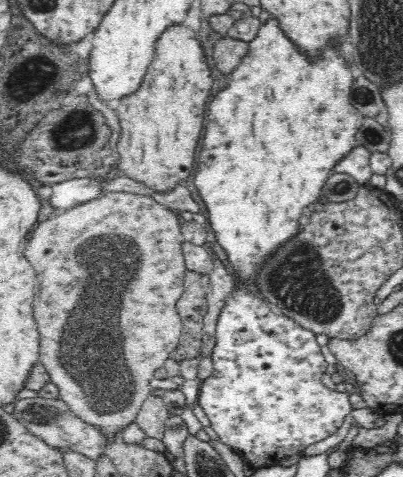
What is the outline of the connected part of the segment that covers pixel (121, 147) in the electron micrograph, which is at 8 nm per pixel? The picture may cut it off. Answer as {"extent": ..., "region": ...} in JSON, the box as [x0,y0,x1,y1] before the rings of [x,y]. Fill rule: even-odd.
{"extent":[117,23,211,192],"region":[[[182,23],[169,25],[155,43],[153,61],[135,93],[123,95],[117,108],[121,135],[117,145],[121,173],[151,190],[167,192],[191,175],[203,129],[211,70],[197,33]]]}

